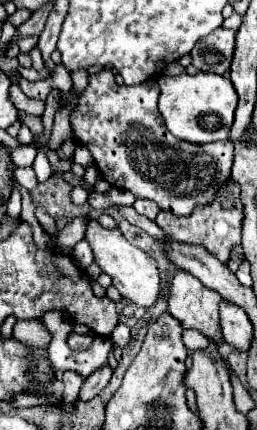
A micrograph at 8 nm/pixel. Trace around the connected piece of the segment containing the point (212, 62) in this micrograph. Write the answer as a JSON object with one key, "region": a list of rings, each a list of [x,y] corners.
{"region":[[[221,27],[203,37],[201,41],[197,41],[197,45],[191,49],[191,59],[199,71],[223,75],[229,71],[233,51],[235,51],[235,31]]]}

